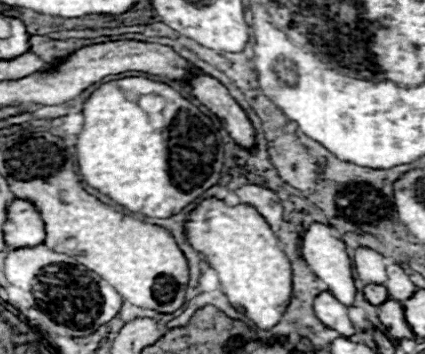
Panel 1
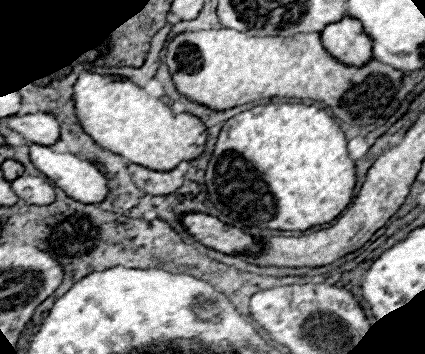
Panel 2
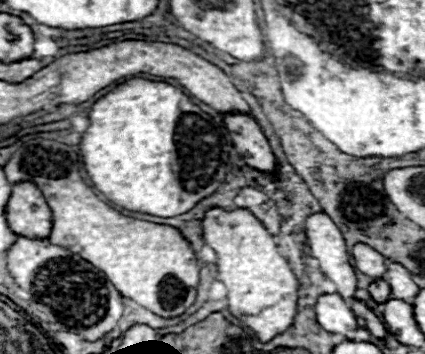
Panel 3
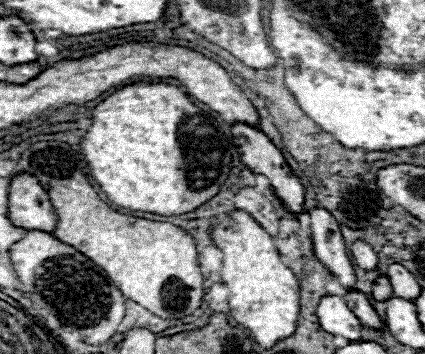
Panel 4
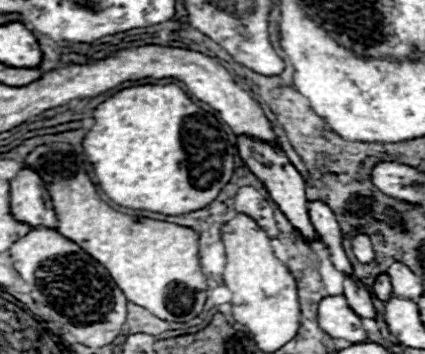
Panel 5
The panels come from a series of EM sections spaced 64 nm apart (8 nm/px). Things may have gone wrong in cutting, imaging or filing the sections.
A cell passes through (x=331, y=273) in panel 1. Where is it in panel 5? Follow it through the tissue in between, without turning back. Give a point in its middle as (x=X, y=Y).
(x=321, y=215)

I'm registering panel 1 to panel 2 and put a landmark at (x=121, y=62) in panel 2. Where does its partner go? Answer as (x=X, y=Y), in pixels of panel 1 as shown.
(x=227, y=323)

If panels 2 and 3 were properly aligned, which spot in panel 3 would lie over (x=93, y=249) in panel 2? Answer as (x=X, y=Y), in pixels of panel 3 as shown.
(x=352, y=182)

